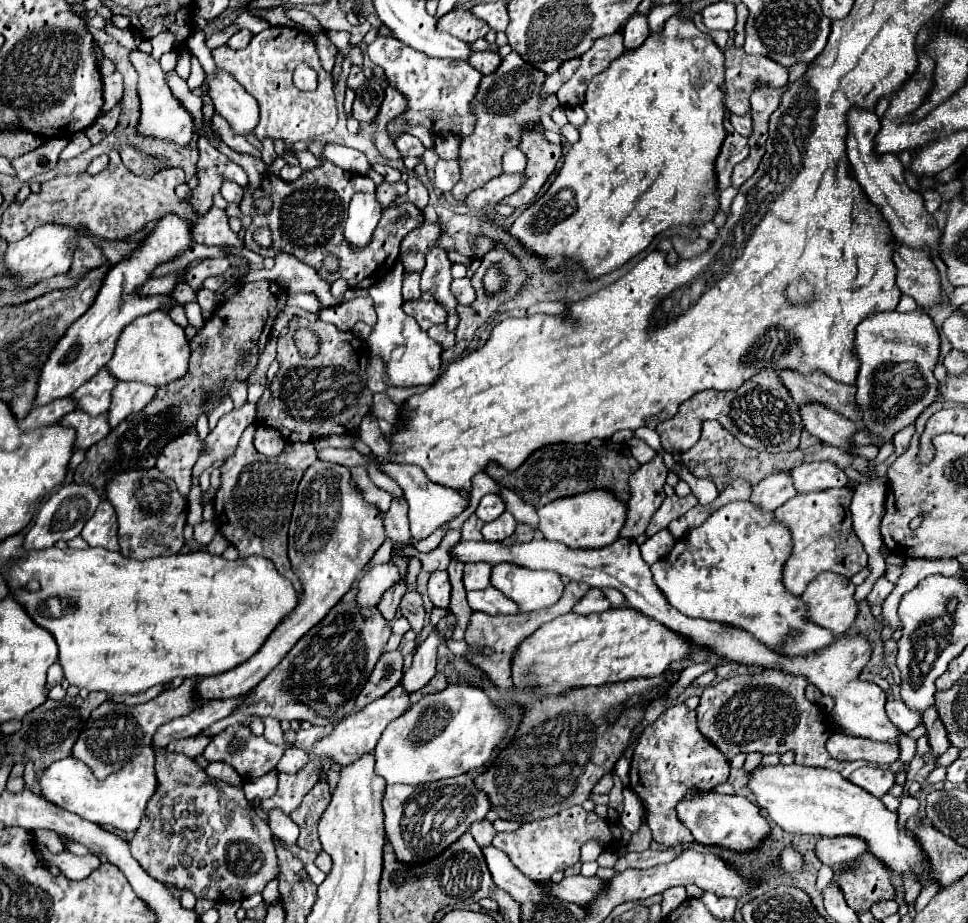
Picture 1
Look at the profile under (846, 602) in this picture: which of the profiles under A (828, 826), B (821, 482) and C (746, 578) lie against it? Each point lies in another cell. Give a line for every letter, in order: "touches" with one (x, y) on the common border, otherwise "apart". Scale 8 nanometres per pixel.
A: apart
B: apart
C: touches (815, 621)

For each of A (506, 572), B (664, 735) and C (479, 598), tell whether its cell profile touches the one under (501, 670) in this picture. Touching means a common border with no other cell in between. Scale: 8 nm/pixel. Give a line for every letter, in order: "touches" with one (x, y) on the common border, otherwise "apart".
A: touches (547, 607)
B: apart
C: touches (495, 614)

